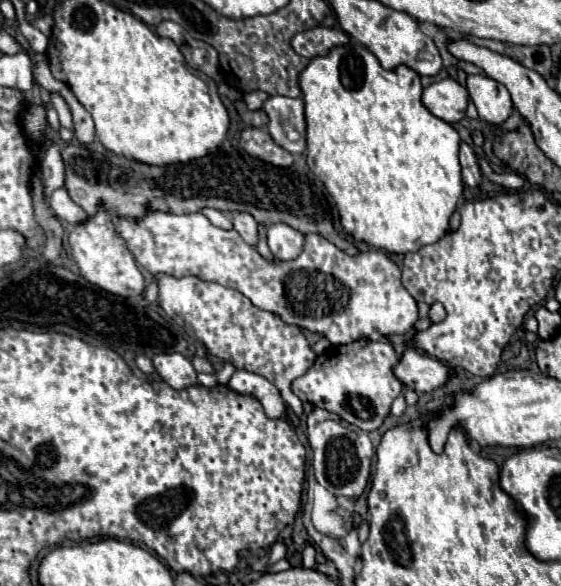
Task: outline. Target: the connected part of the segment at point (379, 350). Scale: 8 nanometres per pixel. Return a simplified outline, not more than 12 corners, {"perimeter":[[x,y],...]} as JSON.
{"perimeter":[[358,339],[292,383],[302,401],[368,433],[402,391],[400,355]]}

